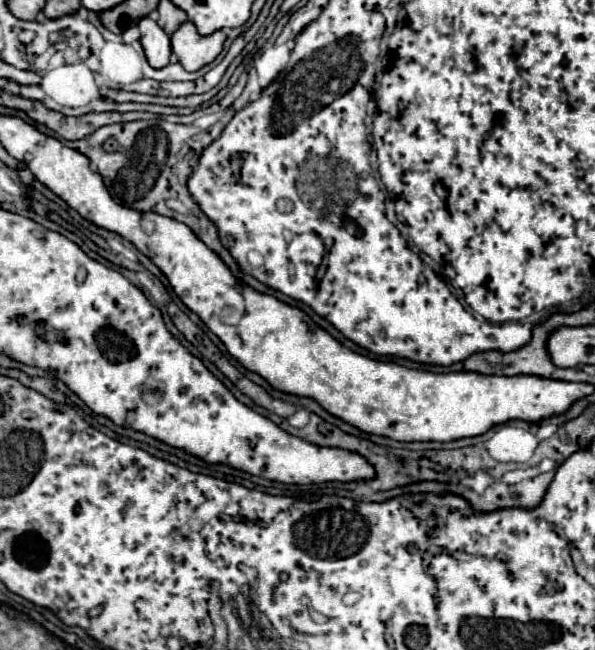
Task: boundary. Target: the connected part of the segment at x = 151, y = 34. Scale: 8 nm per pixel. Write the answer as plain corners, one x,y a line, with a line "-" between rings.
143,17
139,21
139,31
141,31
139,43
143,45
149,65
155,69
169,65
169,59
171,59
169,35
151,17

